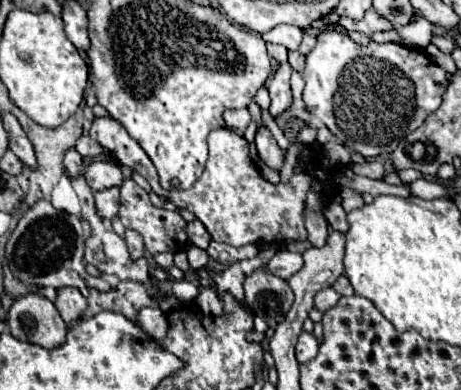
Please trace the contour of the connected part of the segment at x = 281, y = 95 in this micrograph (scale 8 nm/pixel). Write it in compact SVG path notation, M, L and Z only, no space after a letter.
M281 63L279 69L275 71L273 79L269 81L269 95L271 95L271 107L269 113L273 119L281 117L281 113L285 109L291 107L293 103L293 95L291 95L291 85L289 85L289 77L291 77L291 65L289 63Z

